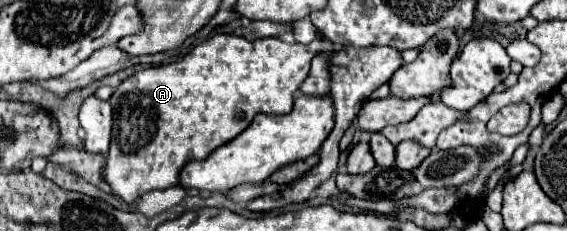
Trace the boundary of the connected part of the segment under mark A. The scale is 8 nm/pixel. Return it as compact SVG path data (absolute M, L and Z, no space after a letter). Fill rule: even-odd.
M214 34L198 44L180 62L138 70L126 78L110 96L112 142L104 178L124 202L134 202L150 190L166 190L178 184L178 174L188 160L204 160L214 148L236 138L250 126L256 114L288 114L294 94L306 80L312 56L332 52L330 40L316 38L310 44L286 44L280 38L260 38L254 42L236 34Z

